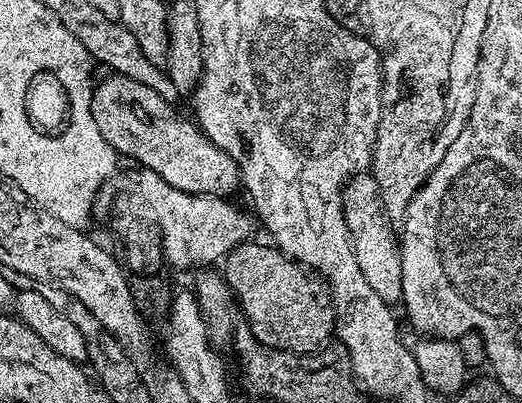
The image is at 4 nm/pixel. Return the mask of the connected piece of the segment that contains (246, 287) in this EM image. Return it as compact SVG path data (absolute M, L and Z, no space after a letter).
M256 243L240 244L222 261L223 278L232 289L239 311L241 308L248 319L247 327L267 349L296 352L300 356L321 351L336 331L336 311L327 287L313 278L304 265L289 260L271 243Z

